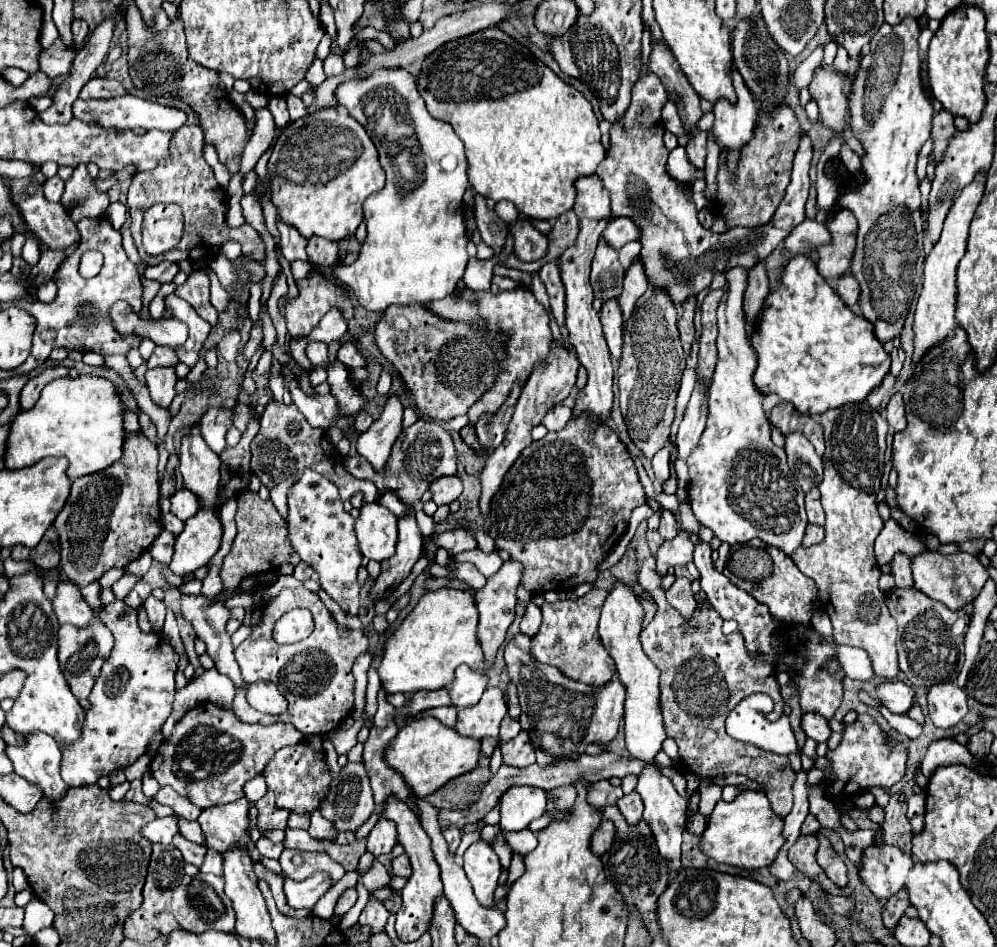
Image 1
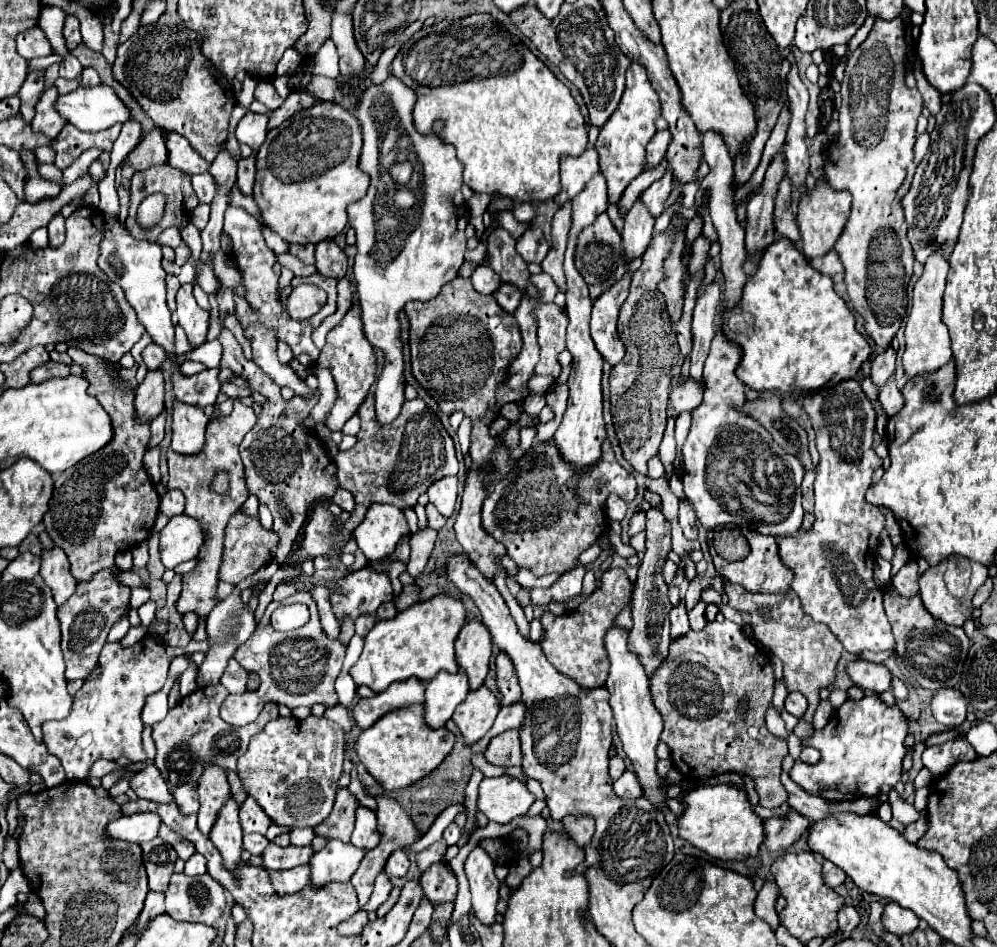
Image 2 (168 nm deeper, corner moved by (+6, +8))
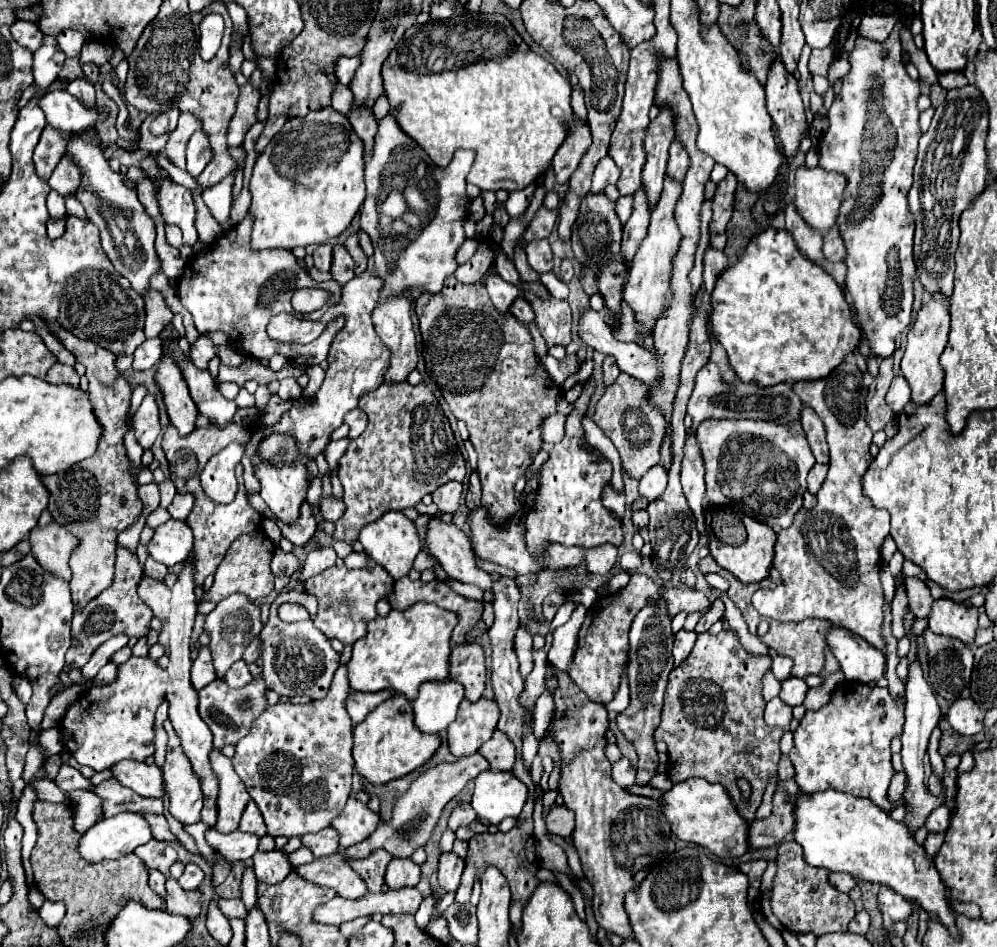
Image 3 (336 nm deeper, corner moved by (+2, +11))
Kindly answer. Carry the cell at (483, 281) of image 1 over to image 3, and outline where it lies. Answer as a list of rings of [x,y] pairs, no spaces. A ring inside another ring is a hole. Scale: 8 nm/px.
[[[490,275],[486,281],[486,289],[488,289],[488,295],[490,295],[496,311],[500,311],[500,313],[508,313],[512,303],[520,297],[518,287],[506,283],[500,275]]]

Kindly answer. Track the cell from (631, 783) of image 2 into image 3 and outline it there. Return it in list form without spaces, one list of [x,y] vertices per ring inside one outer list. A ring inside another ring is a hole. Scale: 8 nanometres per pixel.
[[[620,757],[620,759],[612,765],[612,779],[614,779],[614,783],[618,783],[620,787],[630,787],[630,785],[634,785],[634,777],[636,777],[636,771],[634,771],[632,763],[630,763],[626,757]]]

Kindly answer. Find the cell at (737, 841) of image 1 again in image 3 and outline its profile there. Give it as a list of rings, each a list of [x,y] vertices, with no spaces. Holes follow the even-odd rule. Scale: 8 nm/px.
[[[686,779],[666,791],[660,801],[664,817],[678,839],[702,845],[712,855],[722,859],[740,857],[748,851],[748,823],[736,815],[736,809],[724,787],[702,779]]]

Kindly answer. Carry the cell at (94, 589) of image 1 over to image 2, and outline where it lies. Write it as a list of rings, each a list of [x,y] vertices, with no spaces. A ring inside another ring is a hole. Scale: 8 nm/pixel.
[[[108,568],[102,572],[96,572],[90,580],[80,582],[72,600],[60,608],[60,628],[62,628],[62,652],[66,662],[66,680],[86,680],[92,670],[98,666],[98,654],[102,646],[106,644],[108,632],[114,626],[114,622],[124,614],[128,600],[130,600],[130,588],[122,586],[114,580],[114,572],[118,568]]]

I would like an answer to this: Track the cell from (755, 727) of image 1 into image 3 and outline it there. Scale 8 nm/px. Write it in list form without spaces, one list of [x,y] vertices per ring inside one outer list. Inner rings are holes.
[[[784,655],[772,657],[772,673],[776,675],[778,681],[784,681],[784,677],[790,677],[790,671],[792,671],[792,659]]]

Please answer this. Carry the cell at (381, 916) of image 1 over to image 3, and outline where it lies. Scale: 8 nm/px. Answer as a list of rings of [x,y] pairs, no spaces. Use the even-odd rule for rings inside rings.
[[[378,849],[378,851],[372,851],[364,859],[352,859],[350,865],[356,869],[356,873],[360,873],[360,877],[364,877],[370,893],[376,893],[384,885],[384,873],[386,873],[386,865],[390,863],[390,859],[392,857],[388,857],[384,849]]]

